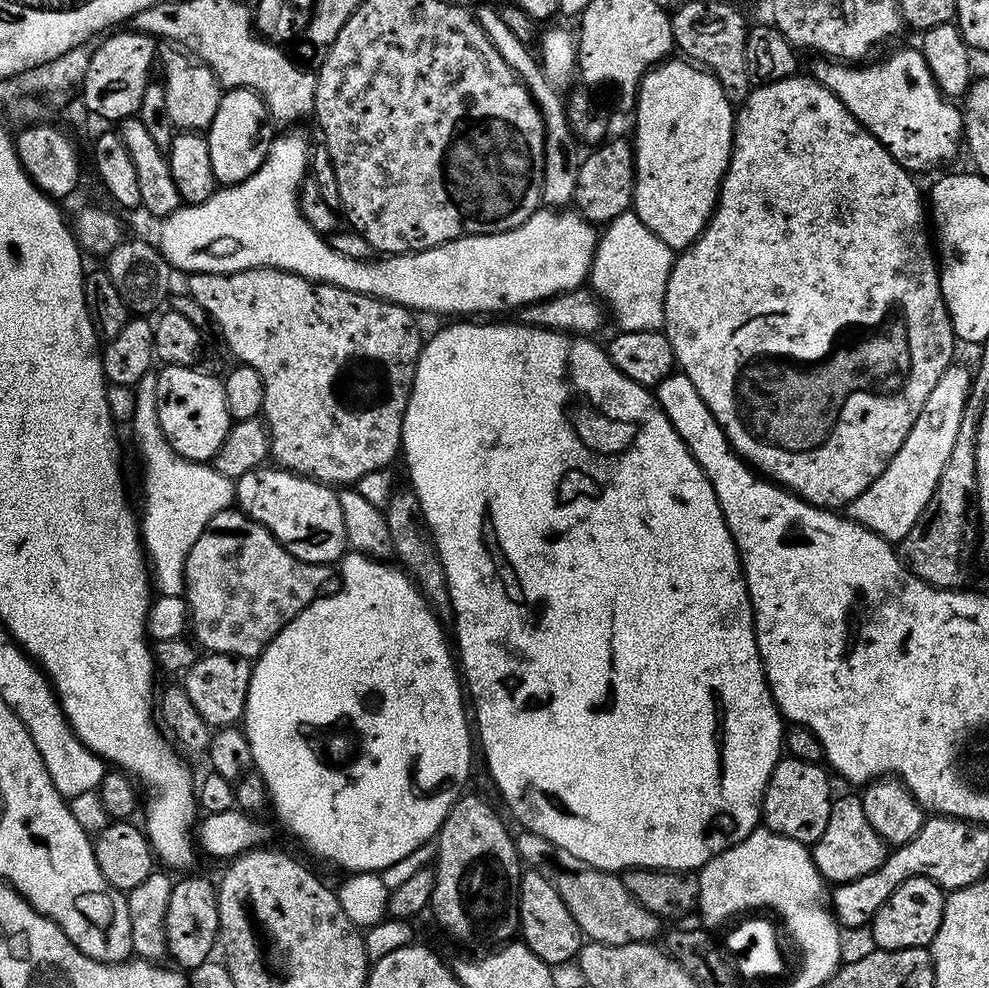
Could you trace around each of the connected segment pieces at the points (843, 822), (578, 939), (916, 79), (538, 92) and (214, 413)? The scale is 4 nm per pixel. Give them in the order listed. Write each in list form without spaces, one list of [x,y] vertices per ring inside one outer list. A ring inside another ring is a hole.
[[[837,795],[832,801],[830,818],[826,821],[826,830],[822,830],[822,838],[811,845],[810,860],[816,863],[816,868],[829,880],[829,885],[849,884],[861,880],[866,874],[878,870],[884,864],[890,851],[889,845],[870,826],[866,819],[866,810],[862,810],[860,796]]]
[[[528,870],[520,877],[520,926],[518,929],[519,939],[524,939],[524,944],[531,955],[542,958],[550,966],[564,964],[567,960],[575,961],[580,955],[582,947],[582,933],[578,922],[570,914],[566,902],[558,894],[558,890],[552,885],[551,879],[543,871]]]
[[[919,47],[900,48],[877,64],[864,62],[854,65],[835,62],[828,58],[818,58],[814,62],[811,72],[813,79],[831,90],[850,114],[858,119],[863,128],[874,134],[874,138],[878,138],[878,142],[886,146],[888,153],[895,160],[899,160],[900,165],[909,172],[919,174],[927,168],[934,167],[935,164],[944,164],[947,160],[955,158],[959,148],[961,151],[964,138],[964,113],[957,105],[956,108],[952,105],[955,103],[945,96],[943,90],[934,82],[930,68],[926,66],[924,53]]]
[[[488,4],[482,5],[480,9],[475,9],[474,18],[478,22],[478,26],[482,26],[486,38],[490,38],[494,50],[498,50],[498,54],[502,54],[502,62],[506,62],[506,66],[510,66],[510,70],[514,70],[514,74],[526,86],[530,98],[534,98],[534,102],[542,114],[544,173],[542,174],[540,198],[547,207],[553,210],[563,209],[576,199],[575,186],[578,183],[578,172],[582,169],[586,155],[581,141],[576,139],[576,133],[573,132],[568,121],[565,97],[563,95],[560,97],[561,89],[544,73],[544,65],[540,63],[539,55],[533,49],[531,52],[526,41],[518,38],[518,34],[514,34],[514,30],[510,30],[510,26],[506,26],[506,22],[502,22],[500,13],[495,7],[491,8]]]
[[[169,364],[161,367],[158,371],[157,388],[157,410],[158,422],[160,423],[162,434],[168,439],[170,446],[182,458],[195,461],[211,461],[216,455],[216,451],[222,446],[229,428],[234,421],[228,407],[226,406],[226,394],[221,377],[211,376],[200,368],[187,368],[186,366],[174,366]]]

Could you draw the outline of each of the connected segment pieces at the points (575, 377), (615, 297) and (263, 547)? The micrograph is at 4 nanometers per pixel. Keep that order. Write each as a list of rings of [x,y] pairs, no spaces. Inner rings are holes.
[[[517,322],[517,324],[448,324],[448,325],[446,325],[446,326],[445,326],[445,328],[444,328],[444,329],[442,329],[442,330],[441,330],[441,332],[436,332],[436,333],[434,333],[434,334],[433,334],[433,336],[432,336],[432,337],[430,337],[430,338],[429,338],[429,340],[428,340],[428,337],[427,337],[427,340],[426,340],[426,343],[425,343],[425,344],[424,344],[424,345],[423,345],[423,347],[421,347],[421,350],[420,350],[420,357],[419,357],[419,358],[418,358],[418,362],[417,362],[417,363],[416,363],[416,373],[415,373],[415,374],[414,374],[414,382],[413,382],[413,383],[412,383],[412,393],[411,393],[411,394],[410,394],[410,398],[409,398],[409,399],[408,399],[408,405],[407,405],[407,406],[406,406],[406,410],[405,410],[405,411],[404,411],[404,421],[403,421],[403,422],[402,422],[402,438],[401,438],[401,439],[400,439],[400,443],[401,443],[401,445],[402,445],[402,460],[405,460],[405,462],[406,462],[406,463],[408,463],[408,476],[409,476],[409,478],[410,478],[410,479],[412,479],[412,484],[410,484],[410,488],[411,488],[411,491],[413,491],[413,492],[415,492],[415,493],[416,493],[416,497],[417,497],[417,498],[418,498],[418,499],[420,499],[420,513],[422,513],[422,514],[423,514],[423,515],[424,515],[424,521],[425,521],[425,522],[426,522],[426,523],[428,523],[428,529],[430,529],[430,531],[431,531],[431,532],[432,532],[432,541],[434,541],[434,542],[435,542],[435,544],[436,544],[436,549],[437,549],[437,550],[438,550],[438,554],[439,554],[439,555],[440,555],[440,561],[441,561],[441,562],[442,562],[442,566],[443,566],[443,567],[444,567],[444,569],[445,569],[445,570],[446,570],[446,582],[447,582],[447,583],[448,583],[448,589],[449,589],[449,590],[450,590],[450,598],[451,598],[451,599],[452,599],[452,616],[453,616],[453,617],[454,617],[454,621],[455,621],[455,620],[456,620],[456,640],[455,640],[455,636],[454,636],[454,644],[455,644],[455,647],[456,647],[456,648],[457,648],[457,649],[458,649],[458,664],[459,664],[459,667],[460,667],[460,668],[461,668],[461,669],[462,669],[462,680],[463,680],[463,683],[464,683],[464,684],[465,684],[465,685],[466,685],[466,692],[467,692],[467,695],[468,695],[468,696],[469,696],[469,697],[470,697],[470,700],[471,700],[471,703],[472,703],[472,700],[473,700],[473,702],[474,702],[474,703],[476,703],[476,716],[475,716],[475,712],[474,712],[474,724],[475,724],[475,727],[476,727],[476,728],[477,728],[477,729],[478,729],[478,748],[479,748],[479,751],[480,751],[480,748],[481,748],[481,750],[482,750],[482,751],[484,751],[484,756],[485,756],[485,758],[486,758],[486,759],[488,759],[488,772],[489,772],[489,774],[490,774],[490,775],[492,775],[492,780],[493,780],[493,782],[494,782],[494,783],[496,783],[496,788],[497,788],[497,790],[498,790],[498,791],[500,791],[500,796],[501,796],[501,798],[502,798],[502,799],[504,799],[504,804],[505,804],[505,806],[506,806],[506,807],[508,807],[508,808],[509,808],[509,810],[510,810],[510,811],[512,811],[512,812],[513,812],[513,814],[514,814],[514,815],[516,815],[516,820],[517,820],[517,822],[518,822],[518,823],[520,823],[520,824],[524,824],[524,825],[520,825],[520,826],[523,826],[523,827],[524,827],[524,828],[525,828],[525,829],[527,829],[527,831],[530,831],[530,832],[533,832],[533,833],[534,833],[534,834],[538,834],[538,835],[539,835],[539,836],[541,836],[541,837],[542,837],[542,838],[546,838],[546,839],[547,839],[547,840],[549,840],[549,841],[550,841],[550,842],[554,842],[554,846],[555,846],[555,847],[556,847],[556,848],[561,848],[561,849],[562,849],[562,850],[570,850],[570,854],[574,854],[574,858],[578,858],[578,859],[579,859],[579,860],[581,860],[581,861],[582,861],[582,862],[586,862],[586,863],[587,863],[587,864],[589,864],[589,865],[590,865],[590,867],[592,867],[592,868],[597,868],[597,869],[598,869],[598,870],[602,870],[602,871],[603,871],[603,872],[615,872],[615,873],[617,873],[617,874],[620,874],[620,873],[623,873],[623,872],[624,872],[624,871],[625,871],[625,870],[631,870],[631,869],[634,869],[634,868],[651,868],[651,869],[653,869],[653,870],[663,870],[663,871],[665,871],[665,872],[682,872],[682,873],[685,873],[685,874],[688,874],[688,873],[691,873],[691,872],[692,872],[692,871],[693,871],[693,870],[699,870],[699,869],[701,869],[701,868],[703,868],[703,867],[704,867],[704,865],[705,865],[705,864],[707,864],[707,863],[708,863],[708,861],[709,861],[709,860],[713,860],[713,859],[714,859],[714,857],[716,857],[716,856],[717,856],[717,854],[718,854],[718,853],[720,853],[720,852],[725,852],[725,851],[726,851],[726,850],[727,850],[727,848],[729,848],[729,847],[730,847],[730,846],[734,846],[734,845],[735,845],[735,844],[737,844],[737,843],[738,843],[738,842],[742,842],[742,841],[743,841],[743,840],[745,840],[745,838],[747,838],[747,836],[749,836],[749,835],[750,835],[750,833],[751,833],[751,832],[752,832],[752,831],[753,831],[753,830],[754,830],[754,829],[756,829],[756,828],[757,828],[757,827],[758,827],[758,825],[759,825],[759,824],[760,824],[760,823],[761,823],[761,820],[762,820],[762,805],[763,805],[763,803],[764,803],[764,791],[765,791],[765,790],[766,790],[766,786],[767,786],[767,785],[768,785],[768,779],[770,779],[770,777],[771,777],[771,776],[772,776],[772,772],[773,772],[773,771],[774,771],[774,770],[775,770],[775,769],[776,769],[776,764],[777,764],[777,762],[779,762],[779,760],[780,760],[780,759],[781,759],[781,758],[782,758],[782,745],[783,745],[783,743],[784,743],[784,733],[785,733],[785,731],[786,731],[786,724],[785,724],[785,721],[784,721],[784,720],[783,720],[783,719],[782,719],[782,717],[781,717],[781,715],[780,715],[780,709],[779,709],[779,708],[777,708],[777,706],[776,706],[776,703],[774,703],[774,702],[773,702],[773,701],[772,701],[772,694],[771,694],[771,692],[769,692],[769,691],[768,691],[768,681],[767,681],[767,680],[765,680],[765,678],[764,678],[764,666],[763,666],[763,664],[761,664],[761,663],[760,663],[760,651],[759,651],[759,650],[758,650],[758,646],[757,646],[757,645],[756,645],[756,626],[755,626],[755,623],[754,623],[754,613],[753,613],[753,610],[752,610],[752,602],[751,602],[751,600],[749,600],[749,598],[748,598],[748,583],[747,583],[747,582],[745,582],[745,580],[744,580],[744,578],[743,578],[743,575],[742,575],[742,565],[741,565],[741,563],[740,563],[740,553],[739,553],[739,552],[737,552],[737,551],[736,551],[736,543],[735,543],[735,542],[734,542],[734,538],[733,538],[733,537],[732,537],[732,535],[731,535],[731,534],[730,534],[730,530],[729,530],[729,529],[728,529],[728,523],[727,523],[727,522],[726,522],[726,518],[725,518],[725,517],[724,517],[724,515],[723,515],[723,514],[722,514],[722,510],[721,510],[721,509],[720,509],[720,503],[719,503],[719,502],[718,502],[718,498],[717,498],[717,497],[716,497],[716,495],[715,495],[715,494],[714,494],[714,486],[713,486],[713,485],[712,485],[712,484],[711,484],[711,482],[710,482],[710,481],[708,481],[708,479],[707,479],[707,478],[706,478],[706,474],[705,474],[705,473],[704,473],[704,471],[703,471],[703,470],[702,470],[702,466],[698,466],[698,462],[697,462],[697,461],[696,461],[696,459],[694,459],[694,457],[693,457],[693,456],[692,456],[692,455],[691,455],[691,454],[690,454],[690,450],[689,450],[689,449],[688,449],[688,447],[686,447],[686,446],[685,446],[685,444],[684,444],[684,443],[683,443],[683,442],[682,442],[682,438],[681,438],[681,437],[680,437],[680,435],[679,435],[679,434],[678,434],[678,430],[674,430],[674,426],[673,426],[673,425],[672,425],[672,423],[671,423],[671,422],[670,422],[670,418],[669,418],[669,417],[668,417],[668,415],[667,415],[667,414],[665,414],[665,413],[664,413],[664,412],[662,412],[662,411],[661,411],[661,410],[660,410],[660,404],[659,404],[659,402],[657,402],[657,401],[656,401],[656,397],[655,397],[655,395],[653,395],[653,393],[652,393],[652,392],[651,392],[651,391],[649,391],[649,389],[647,389],[647,388],[643,388],[643,387],[642,387],[642,386],[641,386],[641,384],[639,384],[639,383],[638,383],[638,382],[634,382],[634,381],[633,381],[633,380],[631,380],[631,379],[630,379],[630,378],[626,378],[626,374],[622,374],[622,370],[618,370],[618,366],[614,366],[614,362],[613,362],[613,361],[612,361],[612,359],[611,359],[611,358],[610,358],[610,357],[609,357],[609,356],[608,356],[608,354],[607,354],[607,351],[605,351],[605,349],[604,349],[604,348],[603,348],[603,347],[601,347],[601,345],[600,345],[600,348],[599,348],[599,346],[598,346],[598,345],[596,345],[596,344],[595,344],[595,342],[594,342],[594,341],[592,341],[592,340],[595,340],[595,339],[592,339],[592,338],[589,338],[589,337],[588,337],[588,336],[587,336],[587,335],[584,335],[584,334],[573,334],[573,333],[570,333],[570,332],[556,332],[556,331],[555,331],[555,330],[554,330],[554,329],[552,329],[552,328],[538,328],[538,327],[536,327],[536,325],[535,325],[535,324],[525,324],[525,323],[523,323],[523,322]]]
[[[635,211],[623,212],[618,218],[608,221],[596,241],[596,257],[592,260],[590,288],[606,305],[607,311],[609,313],[612,311],[616,315],[616,320],[620,323],[619,331],[663,329],[666,282],[670,278],[673,259],[673,249],[668,248],[666,242],[662,242],[662,238],[652,233],[642,222],[642,218],[636,216]]]
[[[239,507],[226,508],[210,518],[185,560],[184,597],[188,601],[193,637],[205,651],[255,658],[285,625],[321,595],[320,587],[327,582],[328,572],[329,565],[307,564],[291,556],[266,526],[250,519]]]

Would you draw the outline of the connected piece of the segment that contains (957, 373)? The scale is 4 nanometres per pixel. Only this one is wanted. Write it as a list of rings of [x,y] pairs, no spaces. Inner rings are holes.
[[[959,366],[944,371],[942,378],[938,378],[938,386],[930,390],[930,398],[926,398],[926,406],[922,406],[914,426],[910,426],[910,434],[906,434],[898,454],[890,458],[886,470],[882,470],[882,474],[878,474],[878,478],[858,494],[858,498],[846,505],[849,520],[889,542],[898,542],[910,534],[910,526],[914,526],[914,522],[918,522],[918,514],[926,510],[926,502],[930,502],[930,494],[934,494],[938,478],[942,478],[950,450],[954,450],[954,438],[958,438],[958,426],[962,426],[972,377],[971,371]]]

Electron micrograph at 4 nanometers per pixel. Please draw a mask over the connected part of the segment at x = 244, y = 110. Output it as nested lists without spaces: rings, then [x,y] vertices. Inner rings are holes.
[[[234,88],[221,95],[214,121],[206,130],[217,183],[227,186],[244,181],[265,160],[274,136],[274,132],[264,125],[267,120],[267,108],[256,92],[248,88]]]

